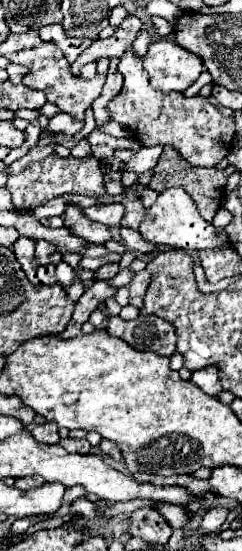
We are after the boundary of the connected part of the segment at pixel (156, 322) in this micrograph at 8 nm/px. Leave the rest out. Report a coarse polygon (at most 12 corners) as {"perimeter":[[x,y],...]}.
{"perimeter":[[108,318],[108,334],[158,356],[176,352],[168,320]]}

